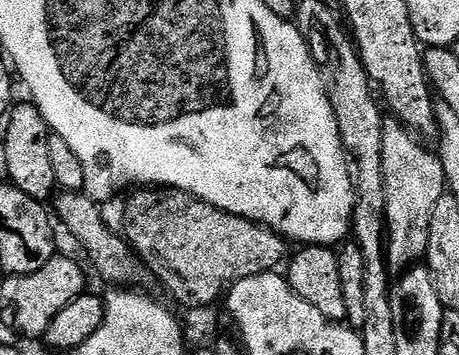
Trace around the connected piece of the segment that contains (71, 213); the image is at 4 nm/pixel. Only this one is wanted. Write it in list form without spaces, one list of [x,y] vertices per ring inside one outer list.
[[[64,191],[57,194],[54,199],[56,203],[55,218],[64,222],[64,227],[84,246],[84,251],[88,254],[88,259],[92,262],[92,267],[108,283],[112,285],[140,285],[150,279],[150,272],[135,254],[127,242],[119,234],[116,235],[104,224],[104,219],[100,216],[101,208],[83,193],[74,191]]]

